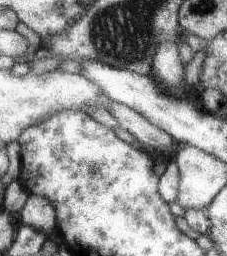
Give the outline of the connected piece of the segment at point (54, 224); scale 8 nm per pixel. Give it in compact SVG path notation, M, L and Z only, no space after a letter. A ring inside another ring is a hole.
M35 193L29 194L17 220L42 232L46 237L59 232L57 211L53 203L47 197Z

